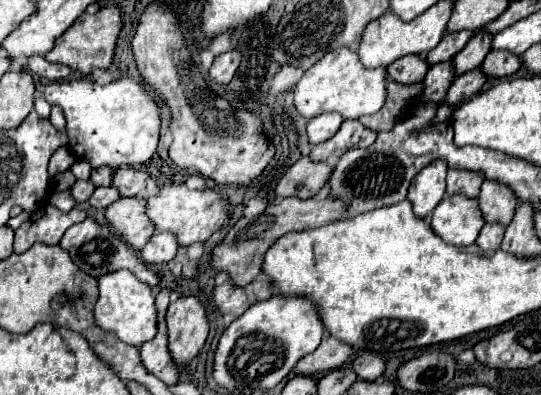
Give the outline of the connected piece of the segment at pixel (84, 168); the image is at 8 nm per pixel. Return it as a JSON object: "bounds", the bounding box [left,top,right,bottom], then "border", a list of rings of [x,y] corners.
{"bounds":[70,160,92,180],"border":[[[76,160],[76,162],[70,167],[70,170],[74,172],[74,176],[77,180],[89,179],[92,167],[87,162],[87,160]]]}

